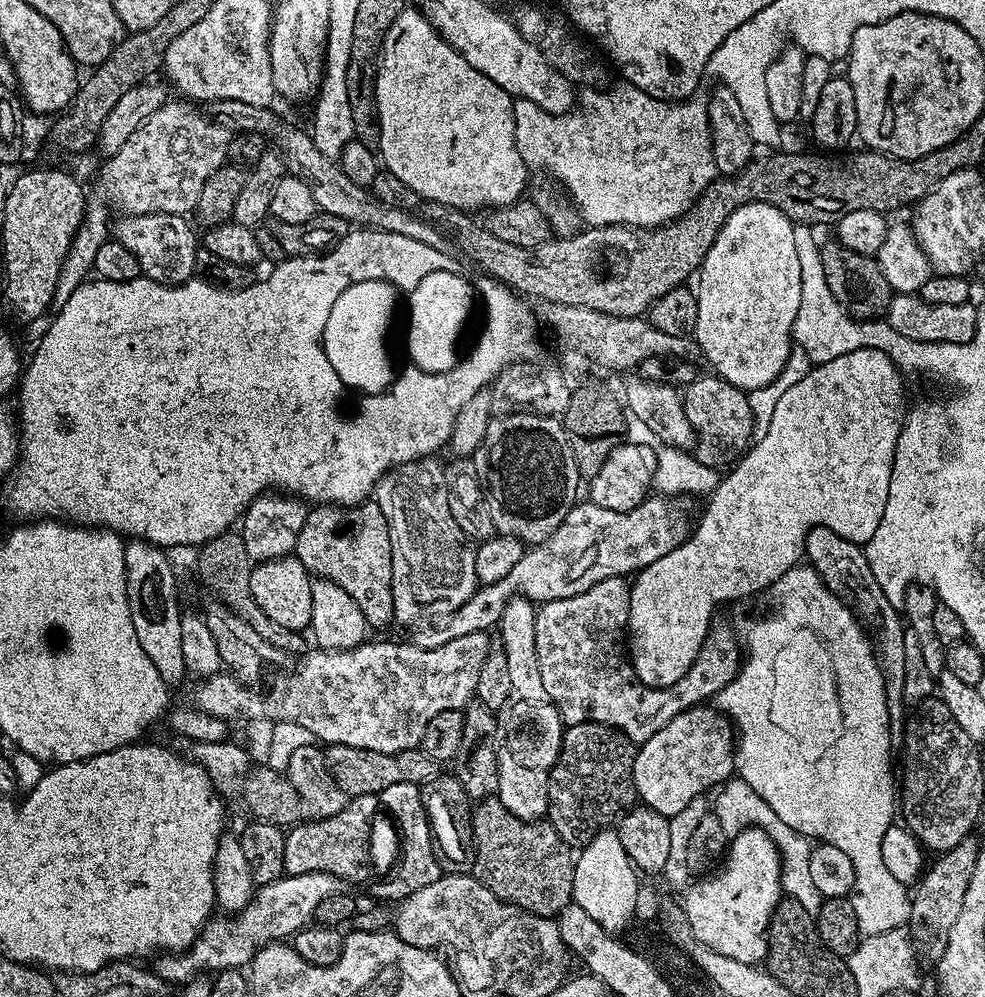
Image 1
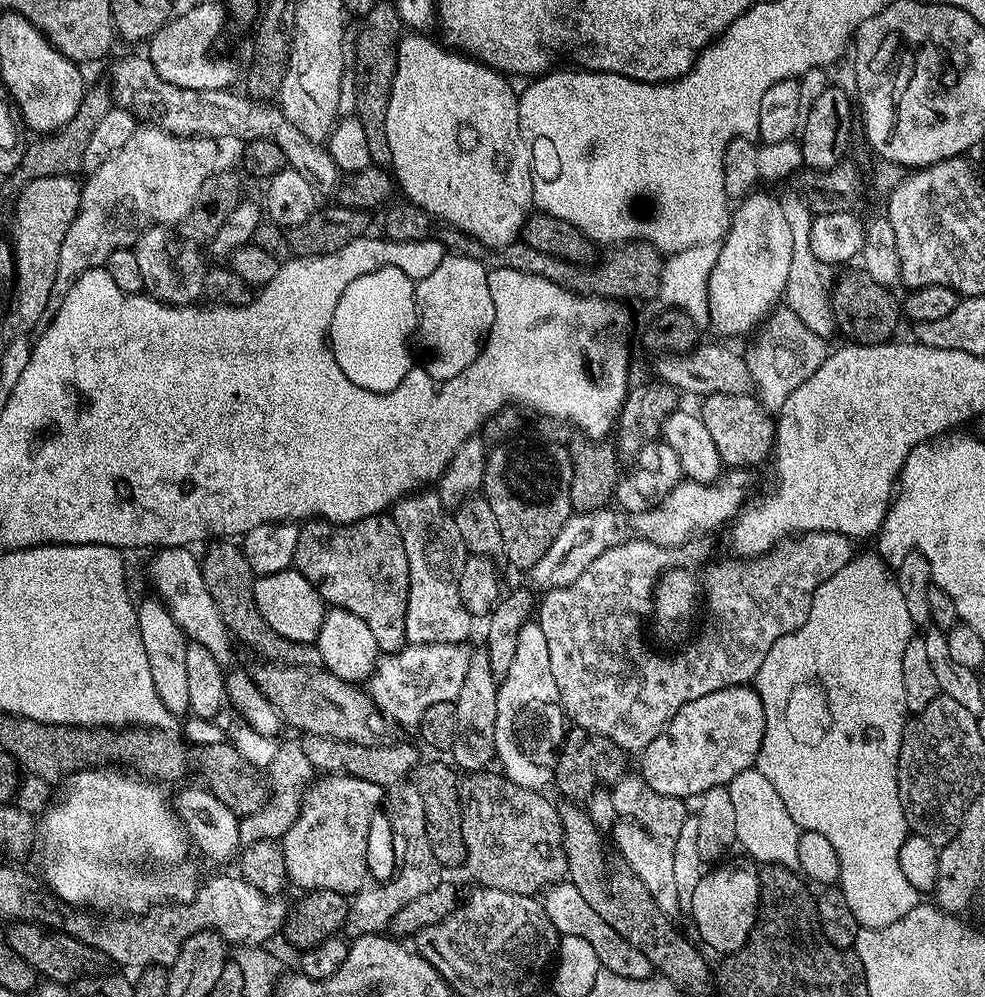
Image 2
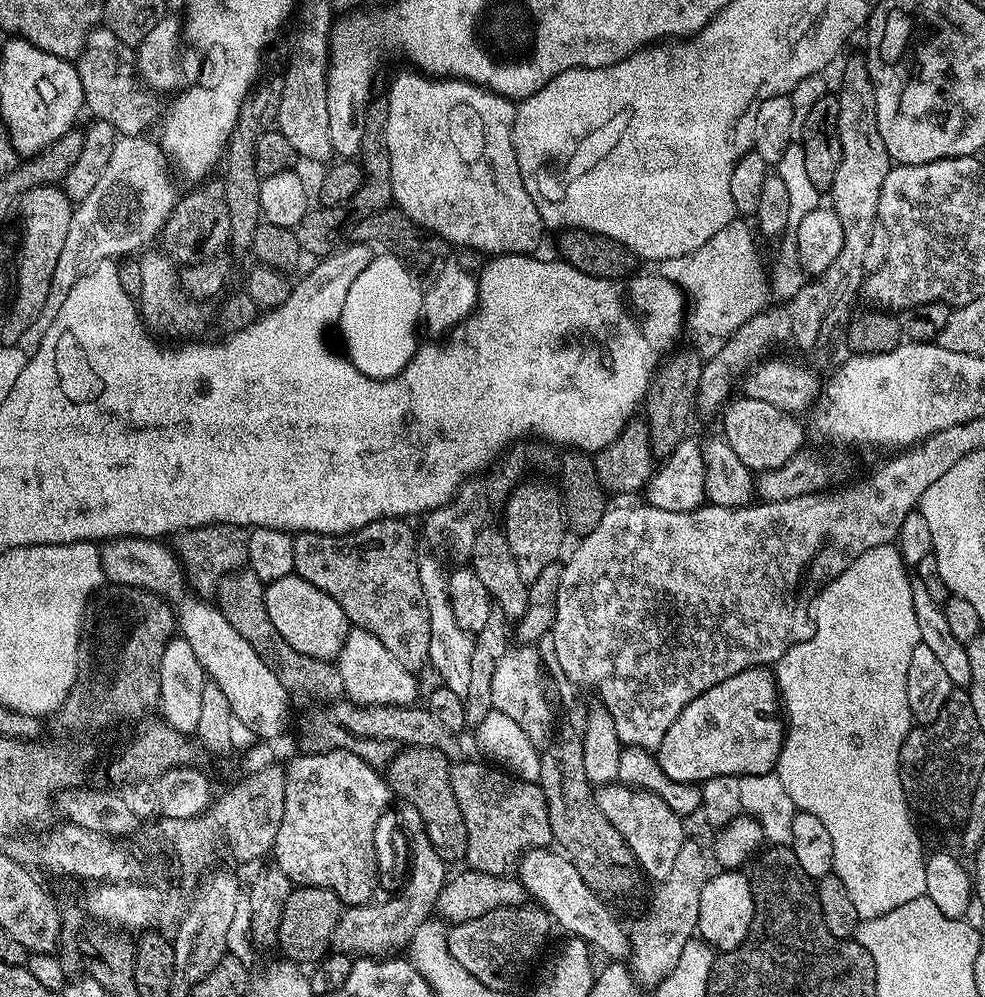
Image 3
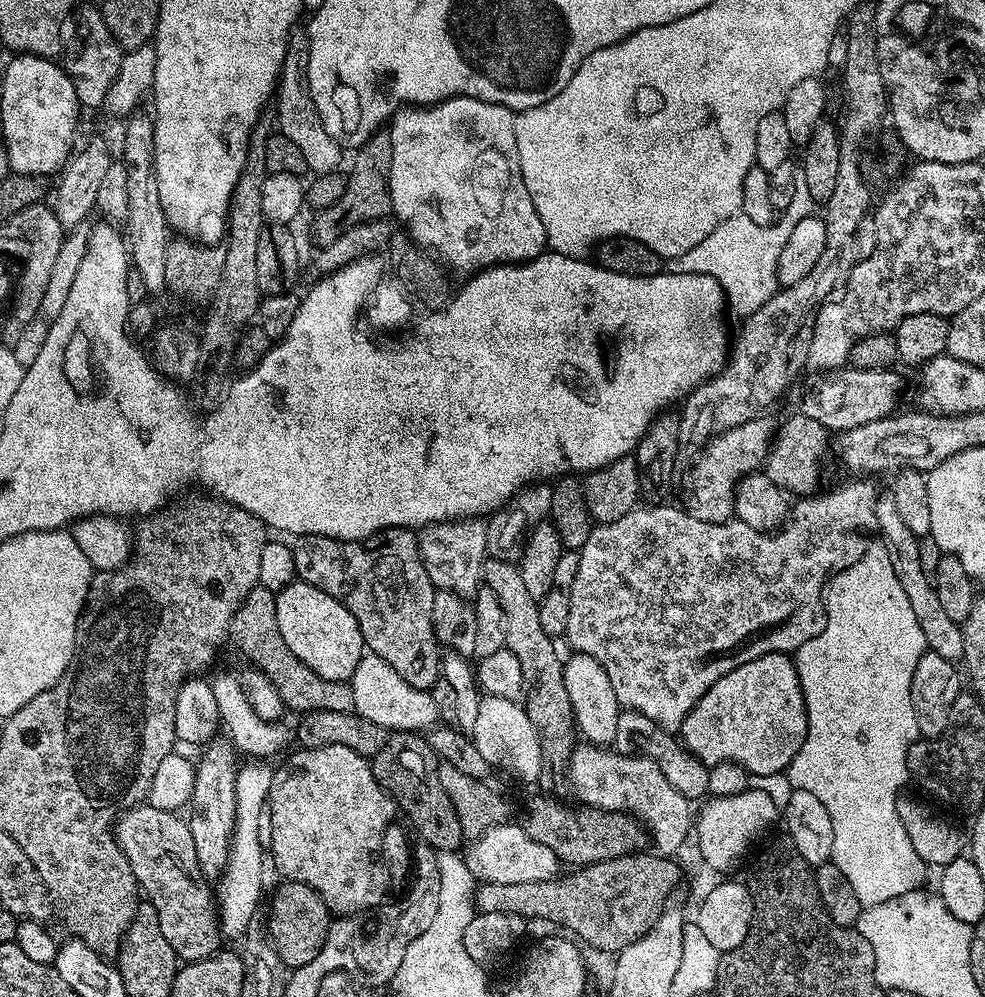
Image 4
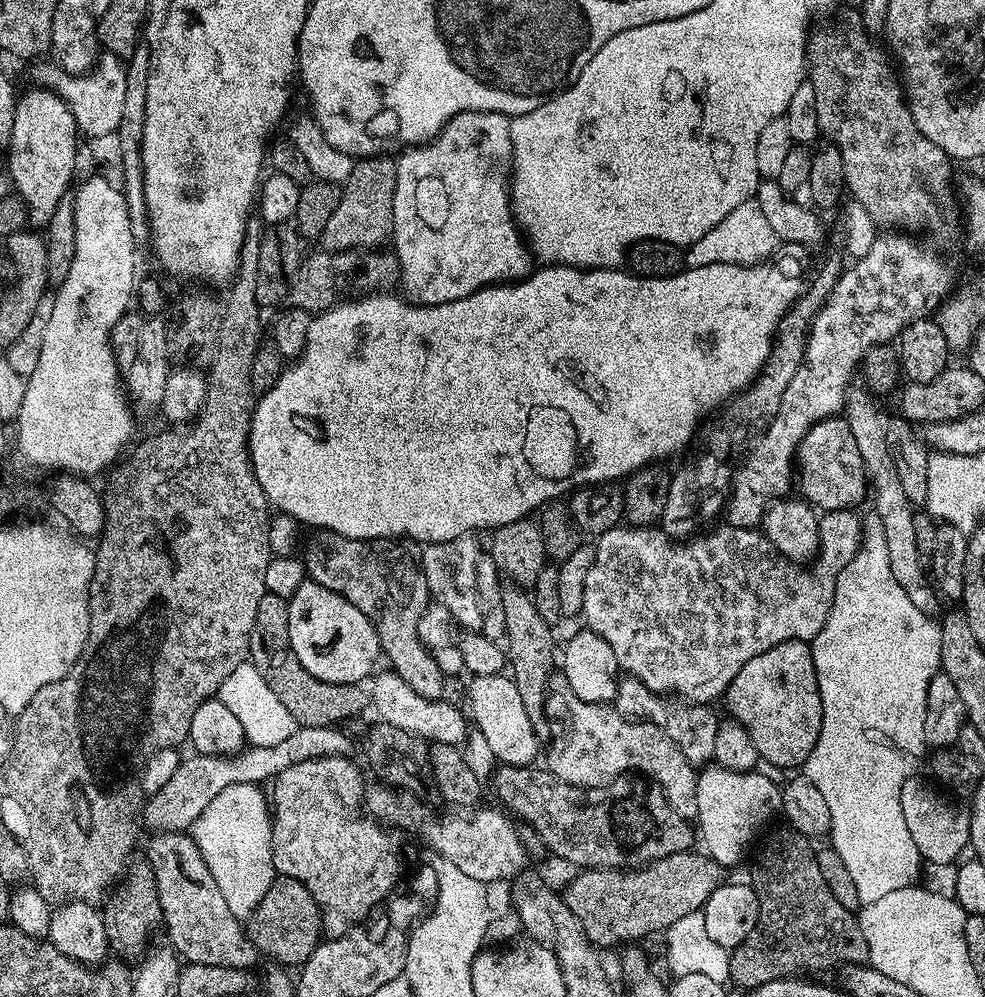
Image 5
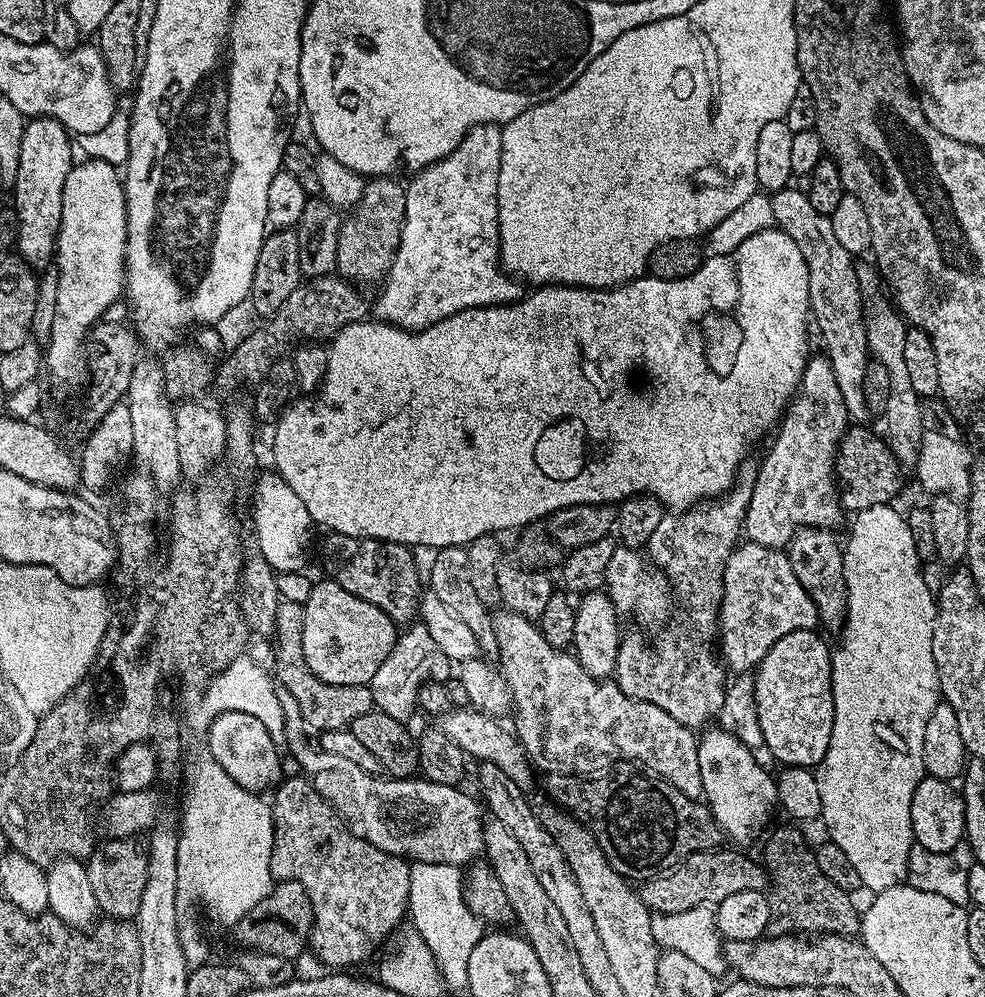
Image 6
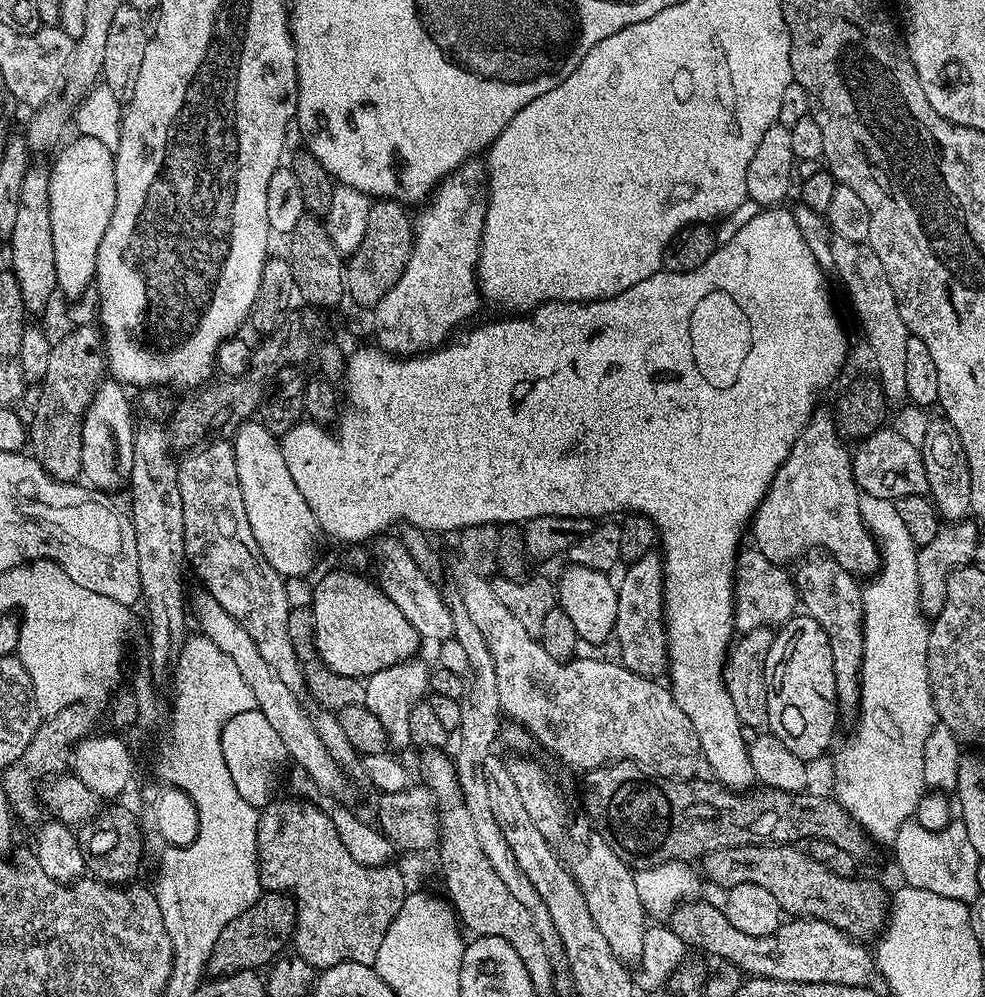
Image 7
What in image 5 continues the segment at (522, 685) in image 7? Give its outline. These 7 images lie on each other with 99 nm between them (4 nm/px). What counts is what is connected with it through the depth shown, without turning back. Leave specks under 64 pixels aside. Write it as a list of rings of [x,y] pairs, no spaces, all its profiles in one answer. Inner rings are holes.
[[[567,686],[553,687],[549,691],[544,713],[552,723],[552,745],[548,748],[546,767],[559,780],[579,788],[601,788],[603,784],[633,772],[659,785],[667,795],[668,805],[679,816],[695,817],[697,769],[656,724],[629,720],[608,704],[582,702],[582,698]]]

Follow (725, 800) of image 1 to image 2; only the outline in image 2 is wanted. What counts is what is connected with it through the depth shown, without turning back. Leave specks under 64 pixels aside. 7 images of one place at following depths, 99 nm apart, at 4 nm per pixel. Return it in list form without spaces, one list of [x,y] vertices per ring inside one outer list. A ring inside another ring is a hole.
[[[751,768],[746,771],[740,771],[734,779],[726,786],[730,794],[730,802],[734,807],[734,822],[736,841],[747,851],[745,852],[753,861],[760,864],[780,864],[784,868],[793,870],[799,869],[798,860],[798,838],[801,829],[787,813],[786,806],[778,797],[778,790],[770,785],[758,768]]]

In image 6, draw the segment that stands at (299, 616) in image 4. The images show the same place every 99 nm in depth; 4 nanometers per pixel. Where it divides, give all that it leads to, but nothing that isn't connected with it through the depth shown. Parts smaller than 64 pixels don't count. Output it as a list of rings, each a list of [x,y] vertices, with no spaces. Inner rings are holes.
[[[331,578],[317,579],[310,590],[310,598],[304,603],[304,621],[302,622],[302,654],[306,654],[306,666],[322,682],[354,686],[371,685],[374,670],[386,662],[390,650],[396,645],[398,625],[392,621],[378,606],[350,594],[341,584]]]

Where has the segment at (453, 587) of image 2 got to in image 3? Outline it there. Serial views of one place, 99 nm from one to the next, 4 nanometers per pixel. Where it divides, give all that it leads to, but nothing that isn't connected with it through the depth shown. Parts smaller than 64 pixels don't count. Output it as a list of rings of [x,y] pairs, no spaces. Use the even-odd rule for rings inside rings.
[[[424,555],[419,559],[419,581],[422,584],[424,604],[430,618],[430,654],[428,664],[440,675],[439,680],[446,688],[465,698],[470,690],[470,657],[474,652],[475,637],[455,621],[454,610],[450,607],[447,569],[432,556]]]

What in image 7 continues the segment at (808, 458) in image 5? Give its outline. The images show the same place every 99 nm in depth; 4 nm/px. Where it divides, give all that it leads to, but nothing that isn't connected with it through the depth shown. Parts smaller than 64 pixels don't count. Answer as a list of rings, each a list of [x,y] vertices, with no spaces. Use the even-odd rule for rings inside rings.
[[[885,426],[879,432],[865,436],[855,448],[850,456],[850,475],[861,492],[887,500],[929,495],[929,467],[924,462],[923,451],[917,445],[906,442],[895,427]]]

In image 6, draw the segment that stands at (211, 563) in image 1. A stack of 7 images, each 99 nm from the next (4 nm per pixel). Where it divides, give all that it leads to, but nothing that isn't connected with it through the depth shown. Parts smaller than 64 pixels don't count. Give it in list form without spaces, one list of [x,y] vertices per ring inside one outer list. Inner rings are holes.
[[[281,600],[276,611],[276,672],[274,680],[283,691],[298,702],[298,710],[302,714],[305,725],[309,729],[316,728],[317,733],[333,732],[339,728],[348,728],[354,722],[354,718],[360,718],[362,714],[373,711],[372,689],[366,684],[354,686],[342,686],[322,682],[306,666],[306,654],[302,654],[302,622],[304,621],[304,605],[298,602],[286,602]]]

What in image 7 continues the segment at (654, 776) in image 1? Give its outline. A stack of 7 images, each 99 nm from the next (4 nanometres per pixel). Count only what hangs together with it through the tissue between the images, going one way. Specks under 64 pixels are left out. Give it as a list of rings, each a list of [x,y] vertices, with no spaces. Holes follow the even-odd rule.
[[[797,614],[779,625],[772,637],[764,677],[768,683],[767,731],[777,736],[790,754],[798,754],[806,762],[818,759],[836,736],[838,711],[834,657],[830,655],[826,630],[806,614]]]

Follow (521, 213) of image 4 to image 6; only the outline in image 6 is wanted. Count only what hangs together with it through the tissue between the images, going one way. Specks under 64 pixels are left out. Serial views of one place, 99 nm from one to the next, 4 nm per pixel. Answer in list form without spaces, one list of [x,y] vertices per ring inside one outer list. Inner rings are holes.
[[[479,124],[474,126],[462,138],[462,142],[446,158],[426,166],[421,172],[407,181],[406,218],[402,222],[402,234],[398,242],[398,250],[394,262],[390,266],[388,275],[383,281],[384,289],[380,297],[374,300],[375,319],[383,320],[385,324],[393,324],[396,328],[404,328],[408,332],[421,332],[423,328],[434,326],[434,322],[442,322],[442,318],[450,318],[462,310],[471,308],[488,308],[492,304],[512,304],[515,300],[522,300],[526,295],[526,288],[515,275],[504,271],[500,262],[500,227],[498,226],[498,170],[502,158],[502,128],[498,124]]]

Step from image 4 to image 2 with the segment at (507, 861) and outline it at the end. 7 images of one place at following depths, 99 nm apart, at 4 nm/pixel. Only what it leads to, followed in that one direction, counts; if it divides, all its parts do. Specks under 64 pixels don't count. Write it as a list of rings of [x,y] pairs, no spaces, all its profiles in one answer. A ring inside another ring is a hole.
[[[570,882],[553,884],[543,893],[542,903],[550,922],[560,936],[586,938],[586,942],[594,946],[594,954],[598,954],[598,962],[603,971],[613,972],[631,980],[647,980],[653,975],[654,969],[646,954],[642,954],[642,950],[630,946],[630,942],[622,939],[606,922],[606,918],[602,918],[602,914],[597,914],[590,906],[590,902],[582,898],[578,886]]]

